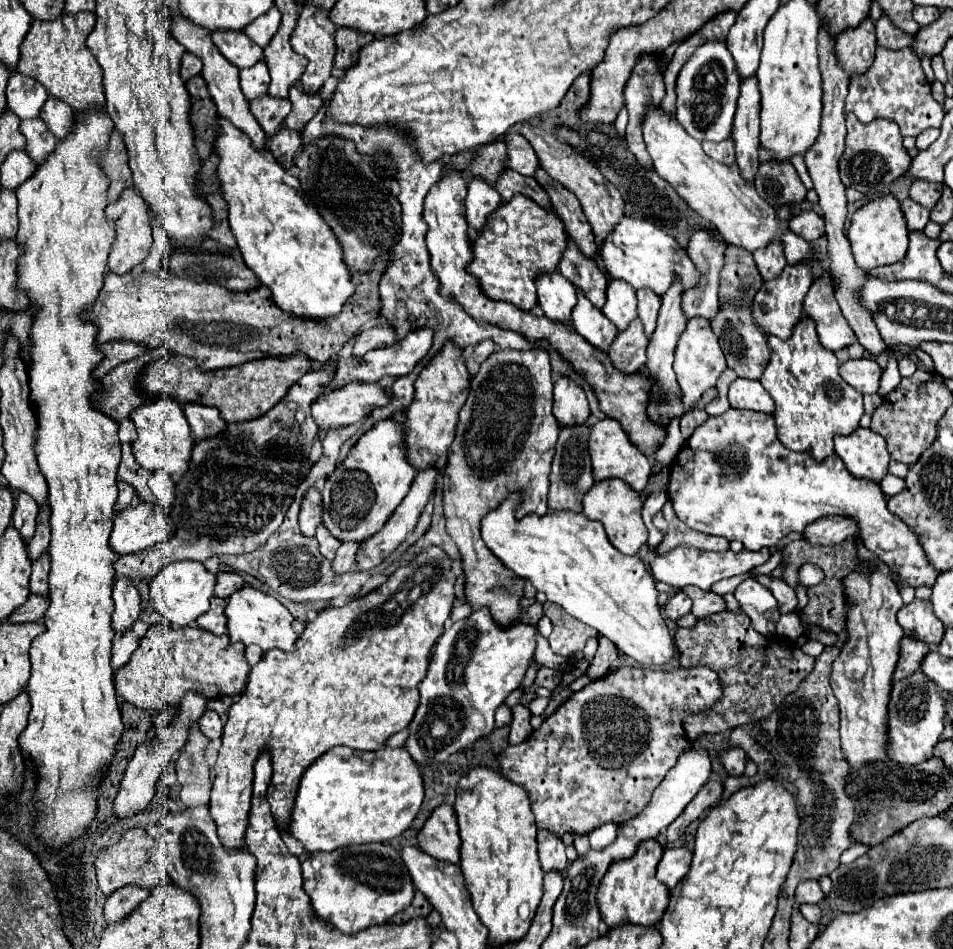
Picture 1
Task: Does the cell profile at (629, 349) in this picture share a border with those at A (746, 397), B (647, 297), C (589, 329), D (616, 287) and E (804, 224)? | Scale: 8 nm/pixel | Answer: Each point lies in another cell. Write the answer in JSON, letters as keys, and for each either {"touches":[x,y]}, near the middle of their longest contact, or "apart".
{"A":"apart","B":{"touches":[643,326]},"C":{"touches":[612,341]},"D":{"touches":[628,324]},"E":"apart"}

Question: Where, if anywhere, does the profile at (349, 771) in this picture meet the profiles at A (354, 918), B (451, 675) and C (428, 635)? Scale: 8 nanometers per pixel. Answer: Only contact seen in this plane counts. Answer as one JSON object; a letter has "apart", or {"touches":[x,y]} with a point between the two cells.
{"A":{"touches":[347,846]},"B":{"touches":[412,758]},"C":{"touches":[314,762]}}

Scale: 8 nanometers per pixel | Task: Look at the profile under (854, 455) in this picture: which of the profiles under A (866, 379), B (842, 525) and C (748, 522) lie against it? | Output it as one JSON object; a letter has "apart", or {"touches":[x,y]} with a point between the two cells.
{"A":"apart","B":"apart","C":{"touches":[850,472]}}

